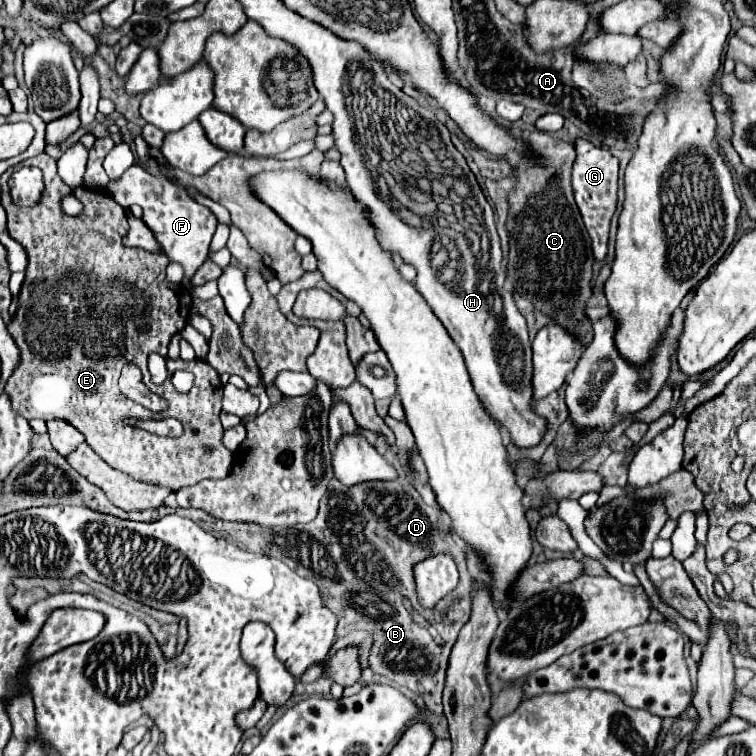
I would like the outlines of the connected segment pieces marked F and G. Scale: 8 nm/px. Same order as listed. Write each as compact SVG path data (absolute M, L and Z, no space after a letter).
M139 163L129 167L129 171L125 171L125 175L121 175L121 179L111 181L107 185L107 189L121 207L125 207L127 203L137 203L143 207L143 223L153 231L153 235L159 241L159 245L163 247L165 255L183 267L185 277L183 277L181 285L189 287L193 275L207 259L209 243L211 243L217 223L219 223L217 217L207 207L195 203L183 187L175 185L165 175L147 173Z
M575 139L575 151L577 159L573 163L573 191L575 201L581 211L583 223L587 227L587 233L593 243L593 255L597 261L603 261L607 257L607 241L609 241L609 225L611 217L615 213L617 205L617 171L619 171L619 159L613 157L609 151L595 147L587 139Z

